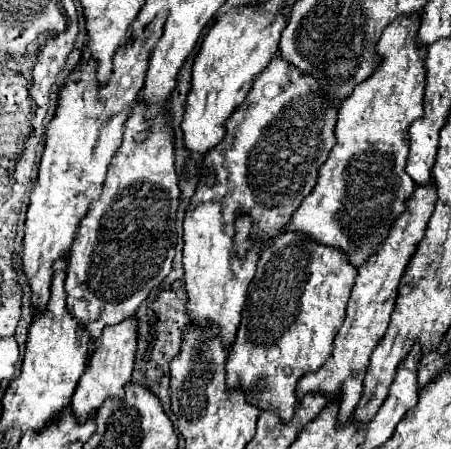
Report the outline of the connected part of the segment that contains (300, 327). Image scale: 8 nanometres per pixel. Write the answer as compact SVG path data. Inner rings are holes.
M296 232L278 234L270 246L260 252L254 282L250 282L246 292L246 302L250 304L244 304L236 342L226 362L228 390L242 390L248 404L274 412L282 422L290 422L298 406L294 394L296 382L306 372L318 370L330 358L332 342L338 332L338 322L342 322L342 310L346 308L354 278L356 270L348 264L342 250L316 244L314 240Z

